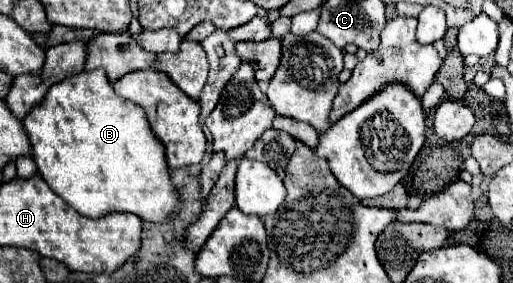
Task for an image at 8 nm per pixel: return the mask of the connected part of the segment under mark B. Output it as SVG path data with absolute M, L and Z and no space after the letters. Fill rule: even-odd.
M82 70L80 74L72 74L70 78L54 84L32 114L24 118L24 128L30 138L32 156L40 176L68 206L80 214L100 218L108 212L132 212L150 222L164 222L174 214L178 196L172 190L162 144L148 128L144 110L116 96L106 70Z

